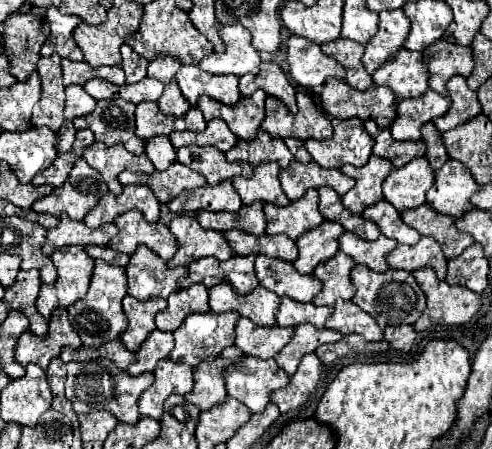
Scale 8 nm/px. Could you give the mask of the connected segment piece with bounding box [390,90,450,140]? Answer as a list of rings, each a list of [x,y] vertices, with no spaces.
[[[426,90],[424,96],[400,100],[396,108],[396,120],[390,126],[394,140],[420,140],[422,124],[436,116],[446,114],[450,108],[450,98]]]

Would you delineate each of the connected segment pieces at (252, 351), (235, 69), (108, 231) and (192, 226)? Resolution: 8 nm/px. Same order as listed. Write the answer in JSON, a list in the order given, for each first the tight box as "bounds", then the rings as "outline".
[{"bounds":[234,318,294,358],"outline":[[[240,318],[236,324],[236,342],[234,346],[240,348],[248,356],[256,358],[272,358],[276,352],[280,352],[292,338],[294,328],[282,328],[282,326],[256,326],[248,318]]]},{"bounds":[198,24,260,76],"outline":[[[238,24],[234,26],[222,26],[220,28],[220,36],[222,36],[222,42],[226,44],[226,52],[222,54],[210,54],[206,56],[198,66],[204,70],[204,72],[210,72],[210,74],[234,74],[234,76],[244,76],[244,74],[258,74],[260,72],[260,54],[258,50],[252,46],[250,42],[250,32]]]},{"bounds":[42,216,118,256],"outline":[[[60,216],[60,222],[56,228],[50,228],[46,234],[46,242],[42,252],[46,256],[50,256],[54,250],[68,246],[68,244],[108,244],[112,240],[112,236],[118,234],[118,228],[114,224],[106,224],[102,228],[94,228],[90,230],[84,222],[80,220],[72,220],[68,216]]]},{"bounds":[168,214,232,268],"outline":[[[180,214],[172,218],[170,232],[176,236],[176,254],[168,260],[170,268],[188,266],[192,260],[214,256],[218,260],[228,260],[232,256],[228,242],[224,240],[222,232],[202,228],[194,216]]]}]

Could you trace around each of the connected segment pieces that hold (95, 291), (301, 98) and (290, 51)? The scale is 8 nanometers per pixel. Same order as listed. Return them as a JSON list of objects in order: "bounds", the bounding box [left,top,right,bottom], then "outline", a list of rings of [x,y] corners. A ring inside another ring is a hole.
[{"bounds":[68,260,128,346],"outline":[[[94,260],[94,274],[86,296],[68,308],[68,318],[78,332],[84,346],[100,346],[108,340],[116,340],[120,332],[128,326],[122,310],[122,298],[126,296],[126,272],[124,268],[106,264],[104,260]]]},{"bounds":[262,90,332,140],"outline":[[[304,90],[296,92],[296,102],[298,102],[298,112],[292,114],[286,104],[274,96],[266,98],[266,118],[262,122],[262,128],[270,136],[280,136],[280,138],[314,138],[314,140],[324,140],[332,134],[332,124],[330,118],[318,110],[314,104],[312,96]]]},{"bounds":[286,36,346,88],"outline":[[[290,36],[286,42],[290,76],[304,88],[322,86],[326,78],[344,78],[346,70],[332,58],[320,52],[316,42],[304,40],[300,36]]]}]

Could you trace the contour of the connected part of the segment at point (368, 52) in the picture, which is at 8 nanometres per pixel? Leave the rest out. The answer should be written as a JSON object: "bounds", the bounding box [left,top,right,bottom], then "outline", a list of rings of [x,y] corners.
{"bounds":[362,10,410,74],"outline":[[[402,10],[382,12],[376,36],[364,46],[362,66],[366,68],[366,72],[372,74],[390,54],[402,48],[408,32],[410,32],[410,20]]]}

